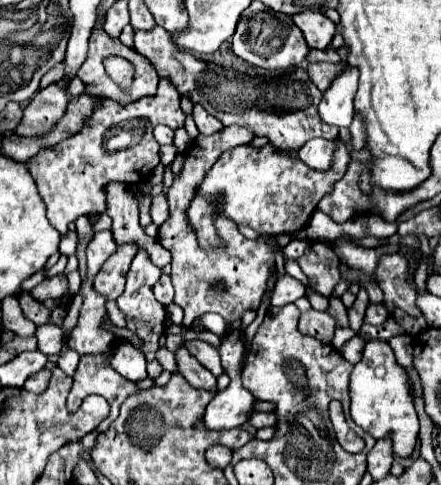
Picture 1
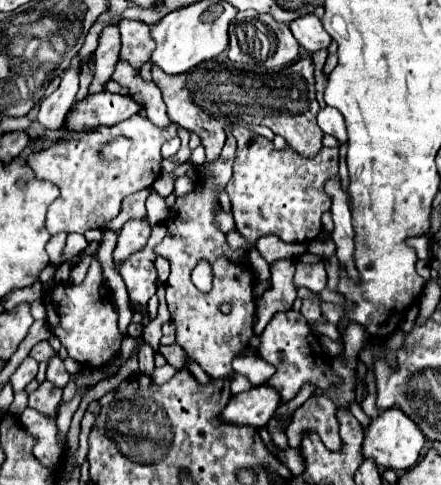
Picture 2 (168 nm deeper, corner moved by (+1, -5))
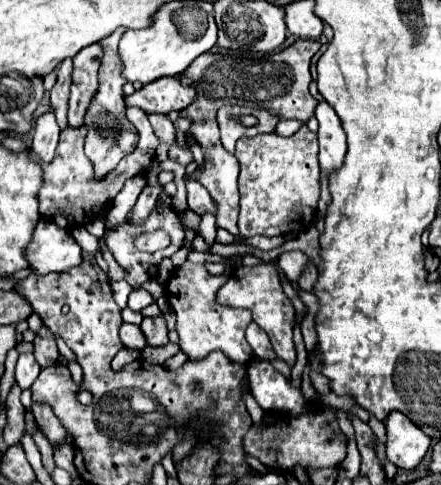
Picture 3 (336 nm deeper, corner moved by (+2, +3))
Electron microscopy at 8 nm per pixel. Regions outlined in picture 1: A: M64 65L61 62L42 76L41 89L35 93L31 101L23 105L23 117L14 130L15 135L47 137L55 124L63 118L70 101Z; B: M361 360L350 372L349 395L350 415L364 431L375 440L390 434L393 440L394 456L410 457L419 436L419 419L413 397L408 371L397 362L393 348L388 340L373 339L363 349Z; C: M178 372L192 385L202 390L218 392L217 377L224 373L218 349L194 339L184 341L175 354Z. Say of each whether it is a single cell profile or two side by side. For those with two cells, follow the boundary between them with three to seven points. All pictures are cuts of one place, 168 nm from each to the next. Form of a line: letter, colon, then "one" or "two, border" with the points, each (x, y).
A: two, border (65, 76), (53, 82), (41, 89)
B: one
C: two, border (184, 345), (186, 350), (216, 378)

